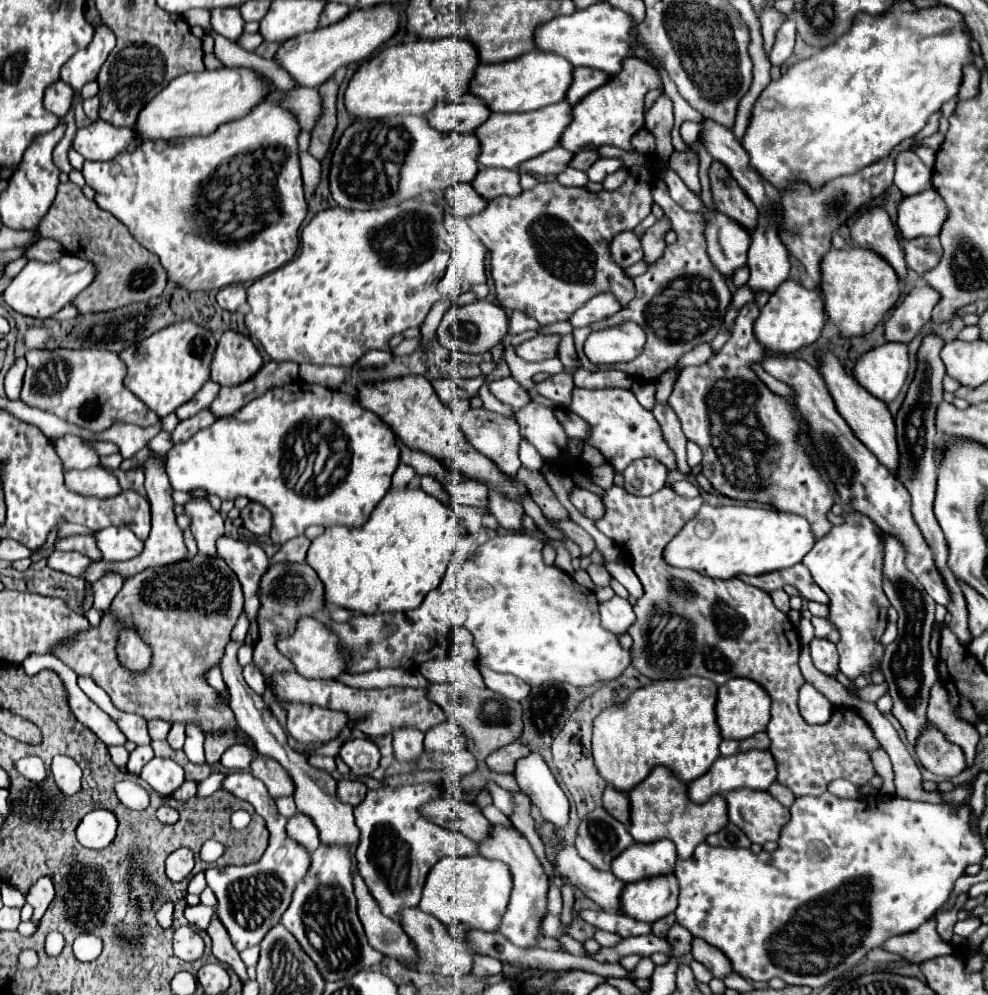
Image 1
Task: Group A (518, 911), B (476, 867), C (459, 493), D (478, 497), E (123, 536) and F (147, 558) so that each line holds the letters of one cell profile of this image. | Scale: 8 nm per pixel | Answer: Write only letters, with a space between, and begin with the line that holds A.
A
B
C D
E
F

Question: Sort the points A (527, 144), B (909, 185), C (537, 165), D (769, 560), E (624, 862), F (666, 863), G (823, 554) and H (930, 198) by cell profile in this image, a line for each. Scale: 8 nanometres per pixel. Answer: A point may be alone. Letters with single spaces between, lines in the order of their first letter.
A
B
C
D
E F
G
H

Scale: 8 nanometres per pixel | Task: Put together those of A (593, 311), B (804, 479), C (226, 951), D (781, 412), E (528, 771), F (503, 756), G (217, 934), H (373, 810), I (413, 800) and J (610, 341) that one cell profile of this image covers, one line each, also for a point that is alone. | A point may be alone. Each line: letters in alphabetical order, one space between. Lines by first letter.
A
B D
C G
E
F
H I
J

